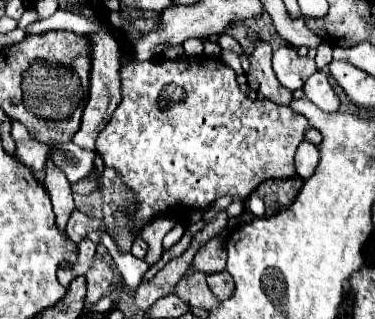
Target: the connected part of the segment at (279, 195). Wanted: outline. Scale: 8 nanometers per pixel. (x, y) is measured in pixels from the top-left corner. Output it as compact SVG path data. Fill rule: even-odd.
M298 176L286 178L286 180L266 180L266 182L262 182L262 186L258 186L254 194L264 200L264 206L266 206L264 216L272 216L278 210L288 208L294 202L296 194L300 192L302 182L304 180L298 178Z

